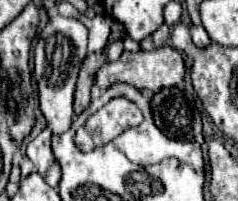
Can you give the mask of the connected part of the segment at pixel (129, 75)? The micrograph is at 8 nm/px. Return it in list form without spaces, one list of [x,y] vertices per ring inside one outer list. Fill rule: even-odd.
[[[164,45],[154,51],[136,51],[136,53],[124,51],[118,61],[110,61],[110,63],[104,63],[96,75],[96,85],[100,85],[102,89],[110,87],[112,83],[124,81],[124,83],[134,85],[140,91],[156,93],[158,89],[174,87],[174,85],[182,83],[186,77],[186,65],[184,65],[182,53],[178,49],[174,49],[172,45]],[[110,63],[116,63],[116,65],[110,65]]]

